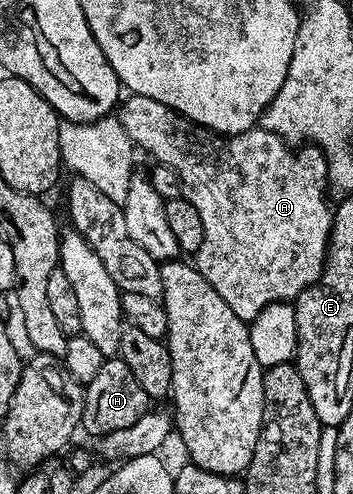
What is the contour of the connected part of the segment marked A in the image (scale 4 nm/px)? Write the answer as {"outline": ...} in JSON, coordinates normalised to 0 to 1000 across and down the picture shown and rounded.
{"outline":[[[382,190],[365,192],[337,213],[334,227],[351,245],[357,271],[368,271],[374,289],[388,302],[411,300],[433,316],[428,322],[439,330],[467,332],[504,344],[504,360],[516,360],[516,377],[521,379],[518,403],[535,405],[550,417],[550,425],[561,425],[561,441],[572,441],[578,480],[572,482],[572,498],[550,514],[555,545],[567,549],[572,563],[584,563],[584,571],[595,571],[595,579],[606,579],[606,587],[618,587],[618,595],[629,595],[629,611],[640,611],[640,619],[652,619],[652,628],[663,628],[663,636],[674,636],[674,644],[708,652],[756,615],[836,609],[839,601],[853,599],[878,577],[895,573],[901,561],[918,551],[918,524],[929,518],[929,484],[941,472],[946,435],[943,415],[938,411],[929,415],[929,397],[935,399],[929,324],[907,300],[892,296],[836,300],[816,285],[802,283],[796,275],[742,255],[711,259],[705,267],[686,271],[635,275],[603,259],[552,251],[547,243],[527,239],[513,227],[496,227],[482,215],[459,215],[459,206],[436,206],[436,198]]]}

